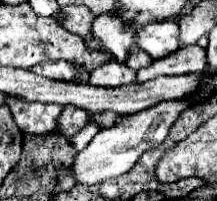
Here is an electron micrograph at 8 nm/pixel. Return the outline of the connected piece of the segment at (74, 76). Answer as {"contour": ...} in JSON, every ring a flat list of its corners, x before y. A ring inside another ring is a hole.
{"contour":[[56,61,56,63,48,63,46,67,32,67,30,69,36,75,42,77,50,77,50,79,60,79,60,81,76,81,76,83,86,83,88,75,80,75,78,71,72,71,72,67,68,67,68,63,64,61]]}

